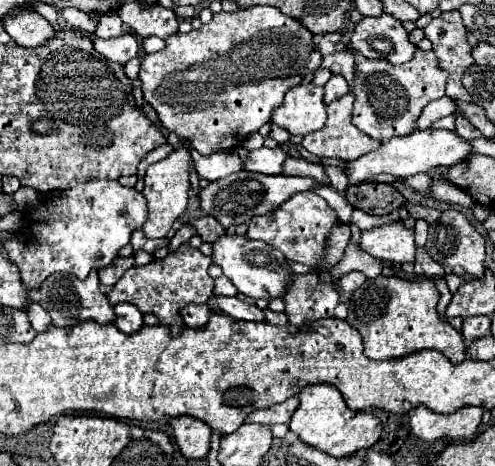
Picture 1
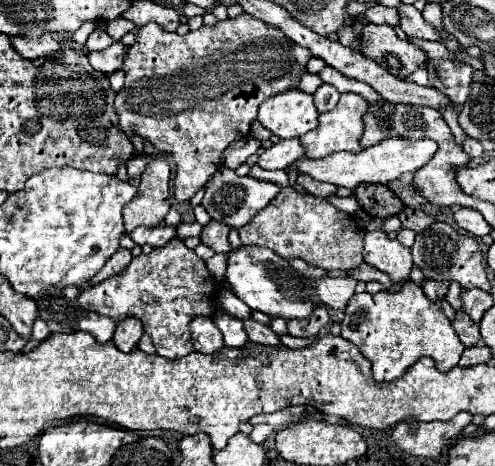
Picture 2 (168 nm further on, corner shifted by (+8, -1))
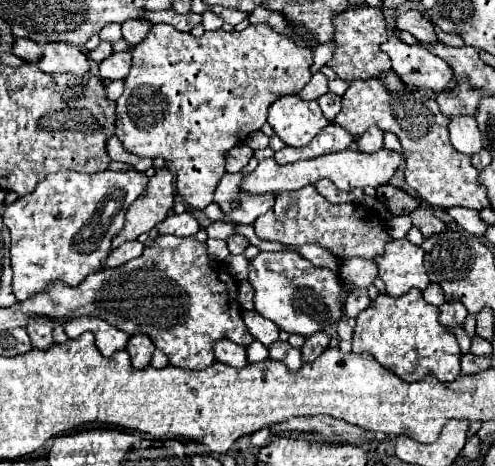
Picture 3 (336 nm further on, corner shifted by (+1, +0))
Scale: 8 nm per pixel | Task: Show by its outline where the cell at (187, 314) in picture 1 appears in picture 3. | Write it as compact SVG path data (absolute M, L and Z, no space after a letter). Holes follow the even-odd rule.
M231 339L215 341L215 357L217 357L217 361L227 363L231 367L243 367L243 365L247 365L245 347L233 343Z

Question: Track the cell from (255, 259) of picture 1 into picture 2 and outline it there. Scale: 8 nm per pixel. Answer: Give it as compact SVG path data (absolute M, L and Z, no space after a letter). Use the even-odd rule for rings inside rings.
M242 246L228 254L226 280L230 282L234 294L246 302L252 310L264 312L272 318L310 318L312 310L318 306L312 296L312 284L306 276L296 272L288 260L280 258L276 252L260 246Z

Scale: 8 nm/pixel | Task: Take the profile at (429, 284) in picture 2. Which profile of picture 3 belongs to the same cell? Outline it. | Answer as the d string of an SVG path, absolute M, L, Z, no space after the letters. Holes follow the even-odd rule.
M449 299L443 305L439 305L439 321L441 325L453 329L457 323L463 323L467 315L467 309L463 305L459 305L457 299Z

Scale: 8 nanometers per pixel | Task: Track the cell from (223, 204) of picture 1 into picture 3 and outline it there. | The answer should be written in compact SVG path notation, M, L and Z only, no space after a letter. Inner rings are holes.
M225 173L213 193L213 201L221 207L229 221L251 225L257 217L265 215L271 209L271 205L275 203L275 195L267 197L267 193L243 193L243 189L239 189L241 179L243 173Z

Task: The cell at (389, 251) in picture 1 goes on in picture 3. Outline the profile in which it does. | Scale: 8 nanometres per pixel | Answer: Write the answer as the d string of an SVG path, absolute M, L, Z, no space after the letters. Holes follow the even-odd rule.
M409 239L389 241L383 255L373 259L379 267L379 277L385 281L387 295L401 297L409 289L425 289L429 277L423 267L423 249Z

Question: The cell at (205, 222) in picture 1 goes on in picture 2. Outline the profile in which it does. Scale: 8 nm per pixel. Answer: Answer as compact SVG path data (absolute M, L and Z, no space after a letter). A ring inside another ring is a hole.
M212 220L208 226L204 226L204 232L202 232L202 242L210 248L214 248L216 252L230 252L230 242L228 242L228 232L230 228L224 224L224 222L216 222Z

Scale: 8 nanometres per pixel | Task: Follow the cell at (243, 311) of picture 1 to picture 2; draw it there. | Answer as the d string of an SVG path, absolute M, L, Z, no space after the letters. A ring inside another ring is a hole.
M252 318L244 320L244 328L248 332L250 342L254 342L254 344L262 344L262 346L280 346L282 344L280 338L268 326L264 326Z

